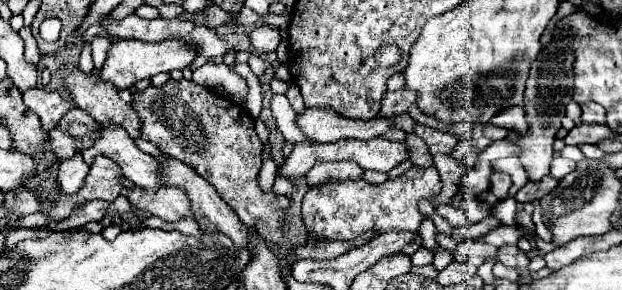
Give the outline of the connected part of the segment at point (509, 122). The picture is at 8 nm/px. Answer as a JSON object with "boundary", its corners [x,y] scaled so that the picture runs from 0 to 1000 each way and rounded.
{"boundary":[[[818,369],[805,390],[799,390],[796,403],[789,403],[786,417],[789,431],[809,438],[815,452],[831,452],[831,459],[844,459],[847,452],[847,424],[844,424],[844,376],[841,369]]]}

